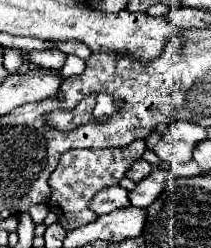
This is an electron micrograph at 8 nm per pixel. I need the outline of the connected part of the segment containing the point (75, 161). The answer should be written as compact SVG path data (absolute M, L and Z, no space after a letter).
M140 139L122 149L72 149L72 151L66 151L60 157L54 173L48 179L48 185L52 189L48 206L58 215L58 223L66 231L72 231L80 225L96 221L98 215L90 209L90 201L94 199L94 195L104 187L118 185L120 179L124 179L124 175L132 167L132 163L138 157L142 157L144 151L146 151L146 145Z

